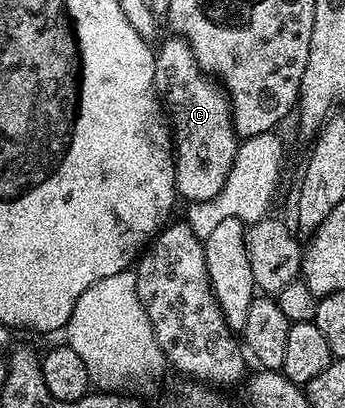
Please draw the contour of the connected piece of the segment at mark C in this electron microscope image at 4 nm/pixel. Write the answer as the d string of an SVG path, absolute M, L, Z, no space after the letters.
M169 37L157 44L154 57L154 90L170 122L175 148L175 192L187 202L210 200L223 188L238 146L229 99L225 90L196 61L185 39Z

